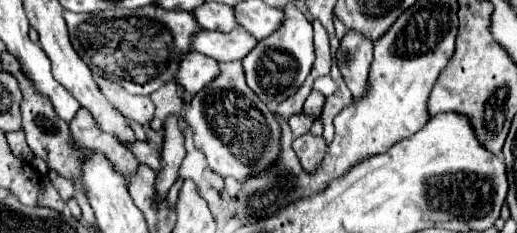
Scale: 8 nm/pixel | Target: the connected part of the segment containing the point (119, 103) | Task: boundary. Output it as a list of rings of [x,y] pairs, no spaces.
[[[96,78],[96,82],[100,84],[100,90],[104,92],[104,96],[108,96],[108,100],[130,120],[146,126],[152,116],[154,116],[154,104],[150,100],[150,96],[132,96],[128,94],[124,88],[120,88],[120,84],[112,82],[112,80],[104,80],[104,78]]]

